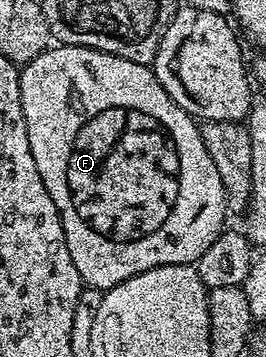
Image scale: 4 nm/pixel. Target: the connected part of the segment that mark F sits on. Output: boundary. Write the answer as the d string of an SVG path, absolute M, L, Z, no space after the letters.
M58 44L46 49L34 61L24 66L19 76L21 106L27 123L31 155L35 155L35 167L39 167L39 175L59 211L67 251L86 286L108 291L127 279L152 269L168 265L193 265L201 258L203 251L207 251L207 247L215 243L215 239L223 232L224 225L221 224L225 217L227 218L225 188L223 183L219 183L219 171L215 171L215 163L211 163L211 155L207 155L207 147L203 147L198 122L190 117L187 111L180 109L171 99L171 95L167 95L150 66L131 63L122 57L101 53L98 49L88 49L82 45Z

